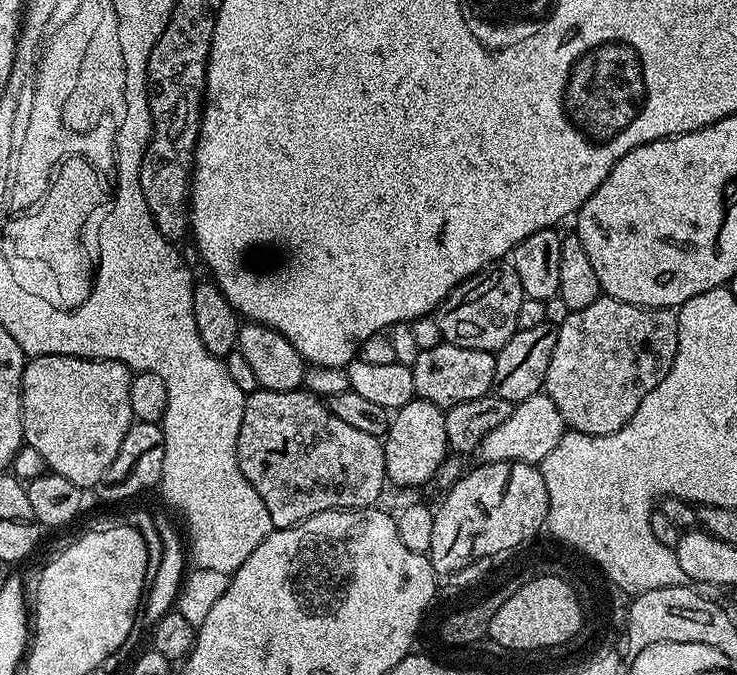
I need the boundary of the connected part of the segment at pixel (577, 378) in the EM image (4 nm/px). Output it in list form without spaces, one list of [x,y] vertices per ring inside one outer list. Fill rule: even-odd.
[[[603,294],[594,302],[590,302],[590,306],[586,306],[586,310],[569,312],[566,322],[562,322],[557,327],[556,333],[558,342],[554,342],[554,354],[550,354],[550,366],[546,370],[543,391],[552,399],[554,406],[558,406],[558,414],[562,414],[565,425],[571,431],[581,432],[587,436],[605,436],[622,430],[622,426],[626,426],[626,422],[630,422],[630,418],[634,418],[634,410],[638,410],[638,406],[642,406],[642,398],[646,398],[646,394],[650,394],[650,390],[654,390],[658,386],[658,382],[662,382],[662,378],[666,378],[676,357],[678,326],[676,325],[676,312],[673,309],[643,308],[637,304],[627,304]]]

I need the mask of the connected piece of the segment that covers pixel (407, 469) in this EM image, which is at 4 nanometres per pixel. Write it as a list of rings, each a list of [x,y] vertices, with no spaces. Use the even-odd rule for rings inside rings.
[[[419,398],[395,410],[388,426],[388,435],[382,440],[386,477],[391,483],[393,480],[400,488],[416,488],[426,483],[432,475],[433,479],[443,469],[450,456],[444,413],[445,409],[434,406],[434,402]]]

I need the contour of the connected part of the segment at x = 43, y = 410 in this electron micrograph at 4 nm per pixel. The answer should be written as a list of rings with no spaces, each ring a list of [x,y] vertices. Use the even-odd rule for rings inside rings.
[[[34,356],[25,363],[20,379],[24,443],[42,454],[49,473],[85,490],[99,485],[134,423],[130,410],[132,377],[130,369],[117,360]]]

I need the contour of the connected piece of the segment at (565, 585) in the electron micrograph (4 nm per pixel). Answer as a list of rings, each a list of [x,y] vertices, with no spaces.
[[[537,575],[536,579],[523,586],[494,614],[492,632],[500,644],[516,644],[516,648],[533,648],[539,644],[556,644],[576,632],[576,624],[584,615],[581,601],[571,583],[563,576]]]

